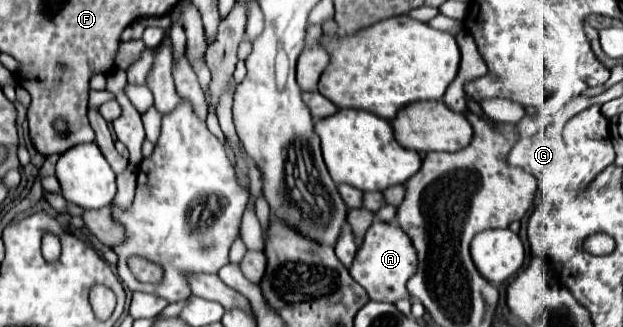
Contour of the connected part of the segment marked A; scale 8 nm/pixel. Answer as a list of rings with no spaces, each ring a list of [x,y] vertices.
[[[375,221],[369,227],[369,231],[365,233],[363,245],[357,251],[349,273],[367,291],[369,299],[395,303],[397,299],[409,297],[405,283],[415,273],[415,269],[417,269],[417,253],[415,253],[415,247],[411,245],[411,239],[407,237],[407,233],[401,227],[397,227],[395,223]]]

